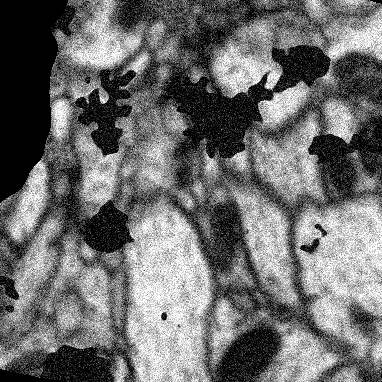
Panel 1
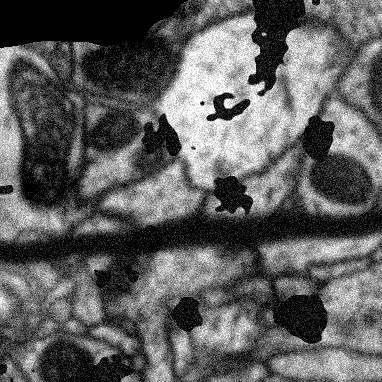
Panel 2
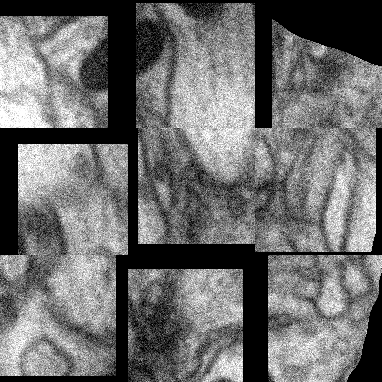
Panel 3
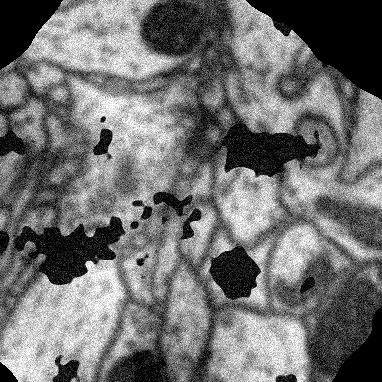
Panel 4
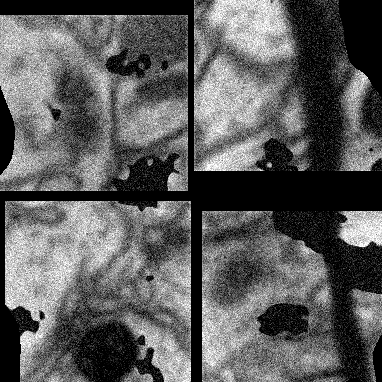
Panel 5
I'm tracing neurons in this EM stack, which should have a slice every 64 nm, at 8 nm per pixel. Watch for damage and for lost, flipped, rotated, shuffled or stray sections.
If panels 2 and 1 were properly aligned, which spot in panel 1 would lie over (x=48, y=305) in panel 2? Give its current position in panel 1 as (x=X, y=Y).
(x=185, y=11)

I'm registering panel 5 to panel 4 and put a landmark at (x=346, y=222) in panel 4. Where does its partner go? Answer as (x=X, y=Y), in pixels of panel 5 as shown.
(x=91, y=117)

